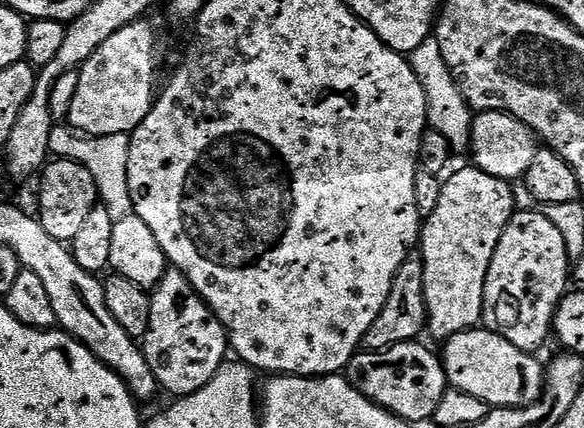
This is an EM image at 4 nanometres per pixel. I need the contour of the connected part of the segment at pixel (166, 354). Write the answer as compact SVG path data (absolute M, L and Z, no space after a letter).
M175 269L164 272L162 281L151 292L150 298L150 329L142 340L142 350L150 369L154 373L157 384L164 387L172 394L172 397L183 397L205 387L214 376L229 354L230 344L228 331L220 322L214 312L205 305L202 297L190 285L186 276Z

